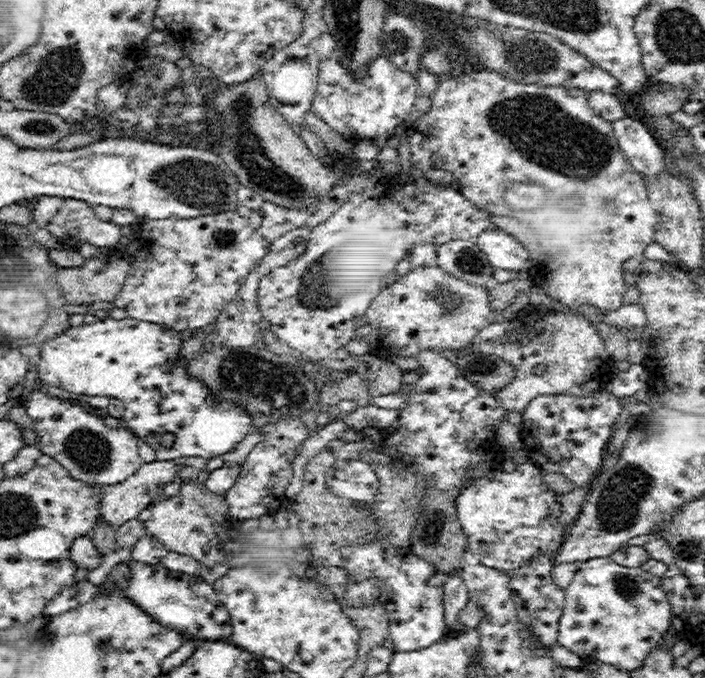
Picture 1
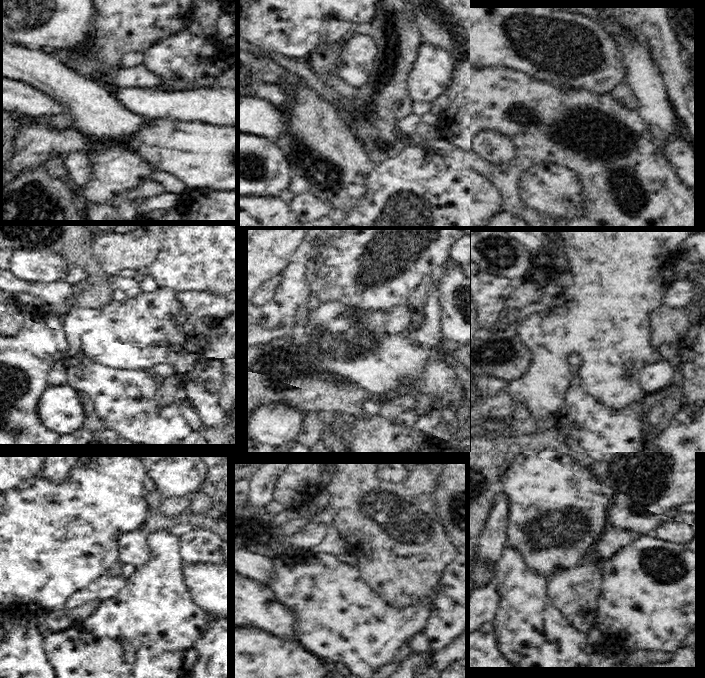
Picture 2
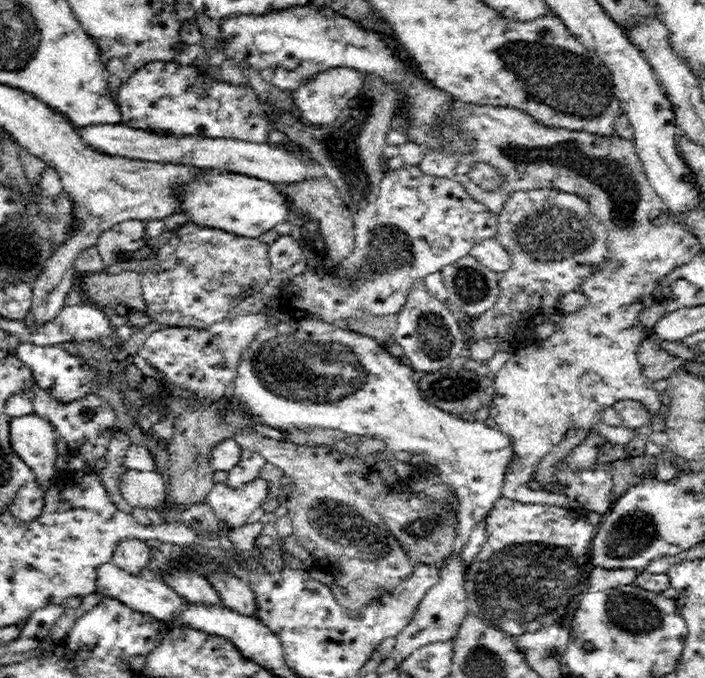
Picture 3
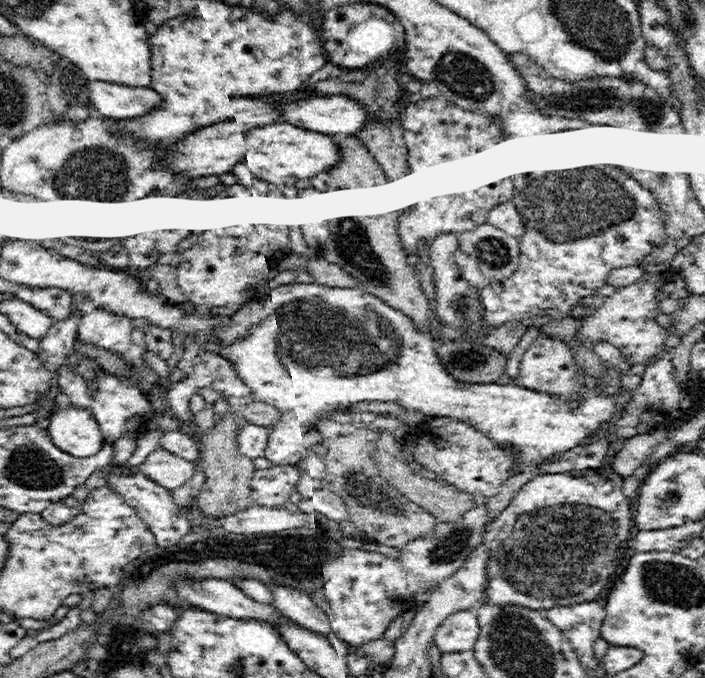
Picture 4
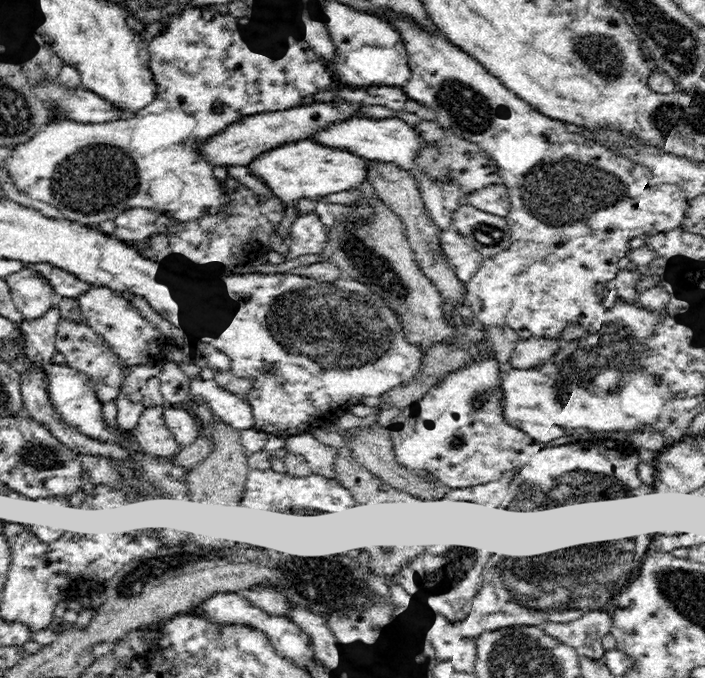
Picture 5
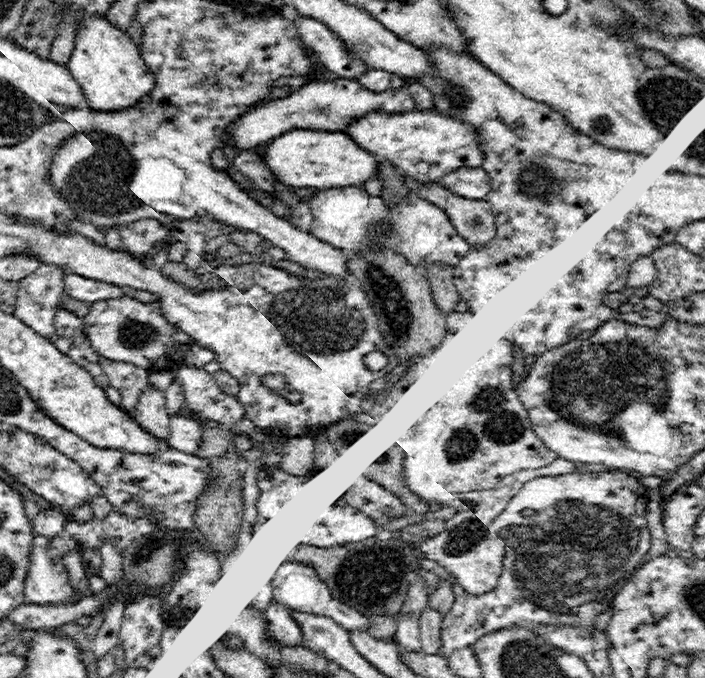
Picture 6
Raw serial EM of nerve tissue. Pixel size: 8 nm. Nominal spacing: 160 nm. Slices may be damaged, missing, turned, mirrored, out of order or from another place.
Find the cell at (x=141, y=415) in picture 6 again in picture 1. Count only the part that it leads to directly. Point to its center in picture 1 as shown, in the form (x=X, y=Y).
(x=121, y=503)

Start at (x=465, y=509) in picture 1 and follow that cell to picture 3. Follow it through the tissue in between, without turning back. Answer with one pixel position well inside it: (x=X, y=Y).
(x=536, y=557)

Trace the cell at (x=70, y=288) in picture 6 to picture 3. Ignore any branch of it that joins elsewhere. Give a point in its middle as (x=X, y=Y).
(x=13, y=301)

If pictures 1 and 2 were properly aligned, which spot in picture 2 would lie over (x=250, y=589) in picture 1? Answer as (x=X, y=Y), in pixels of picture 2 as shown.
(x=290, y=585)

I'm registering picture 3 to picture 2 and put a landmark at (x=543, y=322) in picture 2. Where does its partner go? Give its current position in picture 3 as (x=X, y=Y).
(x=522, y=355)

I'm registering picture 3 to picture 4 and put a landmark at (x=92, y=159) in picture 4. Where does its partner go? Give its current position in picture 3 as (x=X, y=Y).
(x=64, y=198)

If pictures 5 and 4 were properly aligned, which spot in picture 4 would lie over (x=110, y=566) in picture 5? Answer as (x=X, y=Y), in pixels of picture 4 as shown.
(x=118, y=556)

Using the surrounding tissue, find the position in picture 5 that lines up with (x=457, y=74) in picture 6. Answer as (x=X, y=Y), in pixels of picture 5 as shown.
(x=471, y=92)

